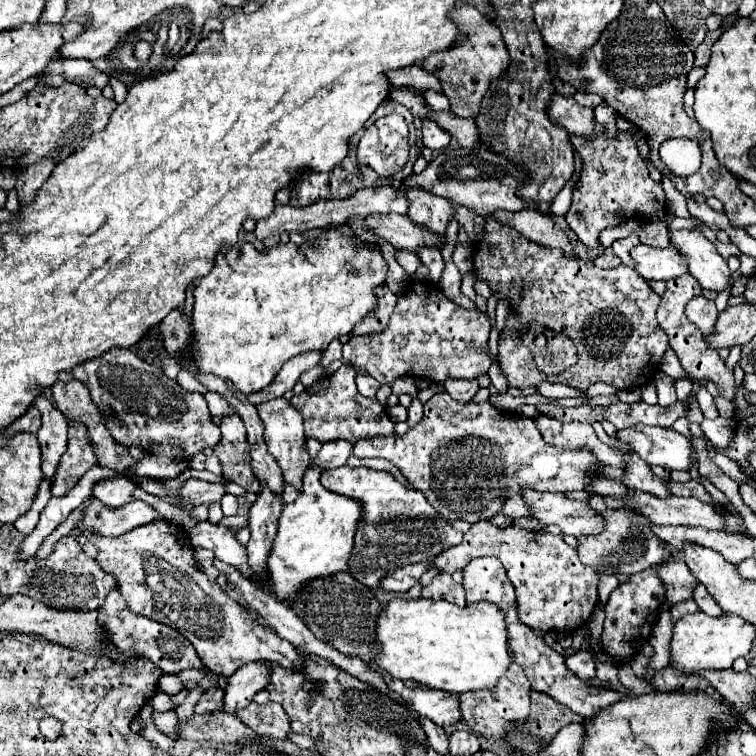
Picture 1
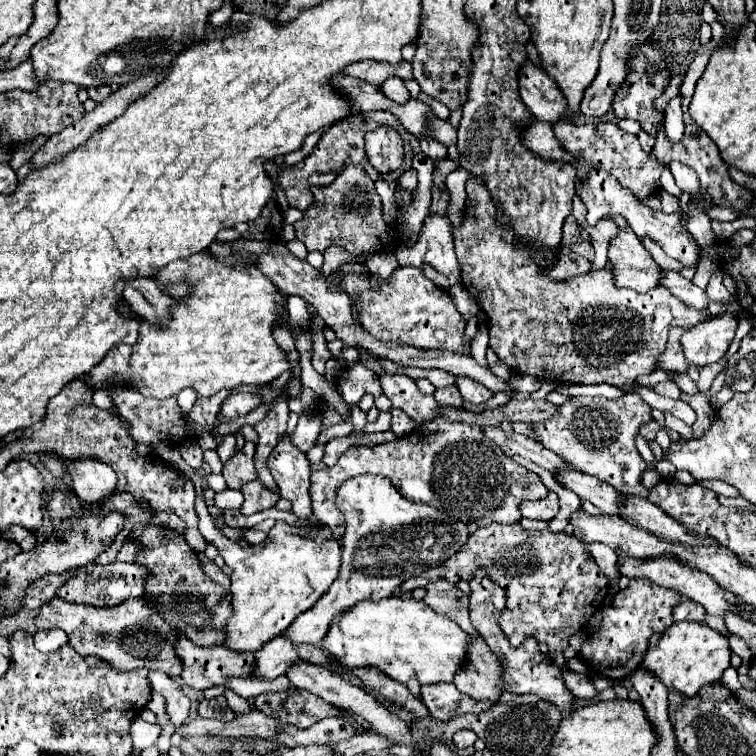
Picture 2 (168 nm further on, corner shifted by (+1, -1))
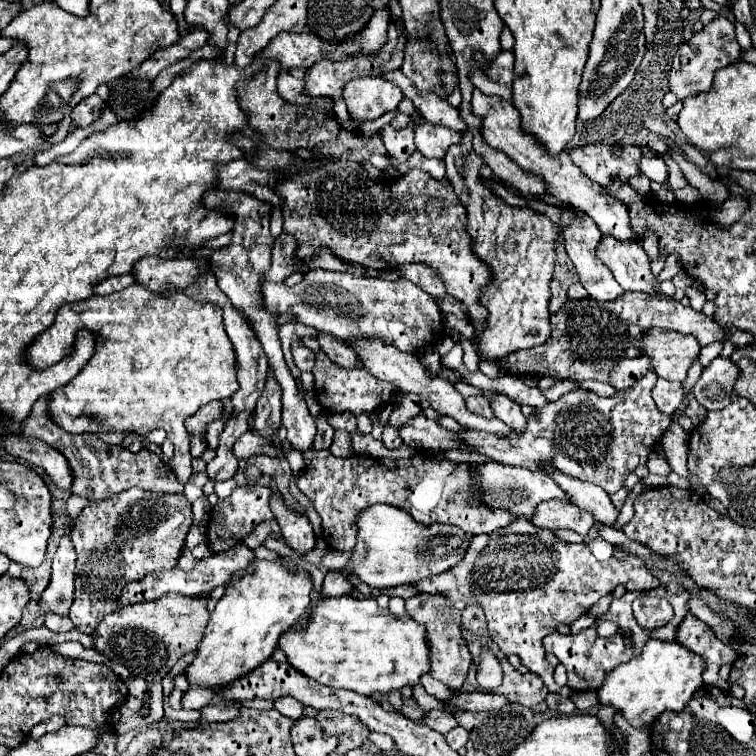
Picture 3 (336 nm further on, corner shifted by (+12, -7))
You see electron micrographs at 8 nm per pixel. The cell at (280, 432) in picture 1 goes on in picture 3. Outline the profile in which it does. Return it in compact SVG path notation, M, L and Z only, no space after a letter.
M274 494L272 496L272 512L280 524L280 530L282 530L282 536L286 540L286 544L296 550L298 554L306 554L310 552L314 546L316 546L316 538L314 538L314 532L312 532L312 526L308 522L306 516L298 516L294 512L290 512L284 504L284 500Z

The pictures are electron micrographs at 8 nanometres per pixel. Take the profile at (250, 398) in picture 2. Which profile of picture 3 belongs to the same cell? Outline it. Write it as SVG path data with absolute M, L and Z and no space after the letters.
M214 400L214 402L208 402L206 406L202 406L196 414L188 416L188 418L184 420L184 426L186 426L188 434L192 434L192 436L204 436L206 426L208 426L212 420L220 418L220 414L222 414L222 404Z

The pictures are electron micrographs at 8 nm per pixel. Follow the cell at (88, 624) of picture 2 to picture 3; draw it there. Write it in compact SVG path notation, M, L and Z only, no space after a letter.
M166 594L152 602L140 602L136 606L122 608L108 614L98 624L98 634L94 634L94 648L104 652L108 658L124 664L132 674L144 678L148 684L160 682L180 656L194 652L196 644L204 636L204 628L210 620L206 596L180 596Z

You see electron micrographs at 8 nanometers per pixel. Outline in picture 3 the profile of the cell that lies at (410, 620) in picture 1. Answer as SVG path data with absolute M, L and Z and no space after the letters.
M340 596L316 600L310 608L308 622L302 628L288 628L280 636L278 648L284 652L288 664L300 674L320 684L366 696L418 684L420 676L430 670L424 626L410 616L396 618L388 614L374 598L356 600Z

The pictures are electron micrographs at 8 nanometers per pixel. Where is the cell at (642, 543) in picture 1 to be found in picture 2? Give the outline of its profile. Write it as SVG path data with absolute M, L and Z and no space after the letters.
M617 552L619 556L619 572L629 576L629 578L647 578L655 584L661 584L663 588L673 588L677 590L681 596L691 598L695 602L699 602L707 614L723 614L725 610L735 610L735 604L741 604L743 608L749 608L751 612L755 612L751 606L743 604L739 600L739 596L735 596L733 592L727 592L723 588L719 588L719 584L715 584L715 580L711 580L711 576L707 576L705 572L699 572L697 568L687 568L687 564L679 564L679 560L671 560L671 556L661 556L657 558L657 562L647 562L647 560L635 560L633 556L623 556L623 552Z

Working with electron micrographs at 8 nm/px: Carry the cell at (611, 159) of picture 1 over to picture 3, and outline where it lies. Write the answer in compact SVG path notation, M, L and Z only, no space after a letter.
M592 144L568 152L572 162L600 186L608 186L612 178L628 182L630 176L638 172L638 160L642 150L638 146L622 146L622 154L614 156L612 146Z

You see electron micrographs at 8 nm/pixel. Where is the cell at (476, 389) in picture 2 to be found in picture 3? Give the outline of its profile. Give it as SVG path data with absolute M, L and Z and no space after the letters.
M486 396L466 398L466 404L468 404L470 412L474 412L474 414L480 414L480 416L484 416L484 418L494 418L494 414L492 414L492 406L490 406L490 402L488 402Z

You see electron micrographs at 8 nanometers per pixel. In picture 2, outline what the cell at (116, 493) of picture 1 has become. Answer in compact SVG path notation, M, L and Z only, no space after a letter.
M41 456L41 462L51 470L53 476L69 472L73 492L87 504L105 502L117 494L117 476L115 472L97 460L59 460L57 456Z

